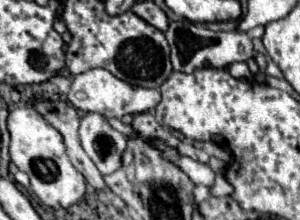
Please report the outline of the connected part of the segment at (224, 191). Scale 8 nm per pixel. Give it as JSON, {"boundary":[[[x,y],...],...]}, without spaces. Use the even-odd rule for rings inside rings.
{"boundary":[[[218,174],[210,192],[214,196],[228,196],[228,194],[232,194],[232,184],[228,184],[228,180],[224,180],[224,174]]]}

